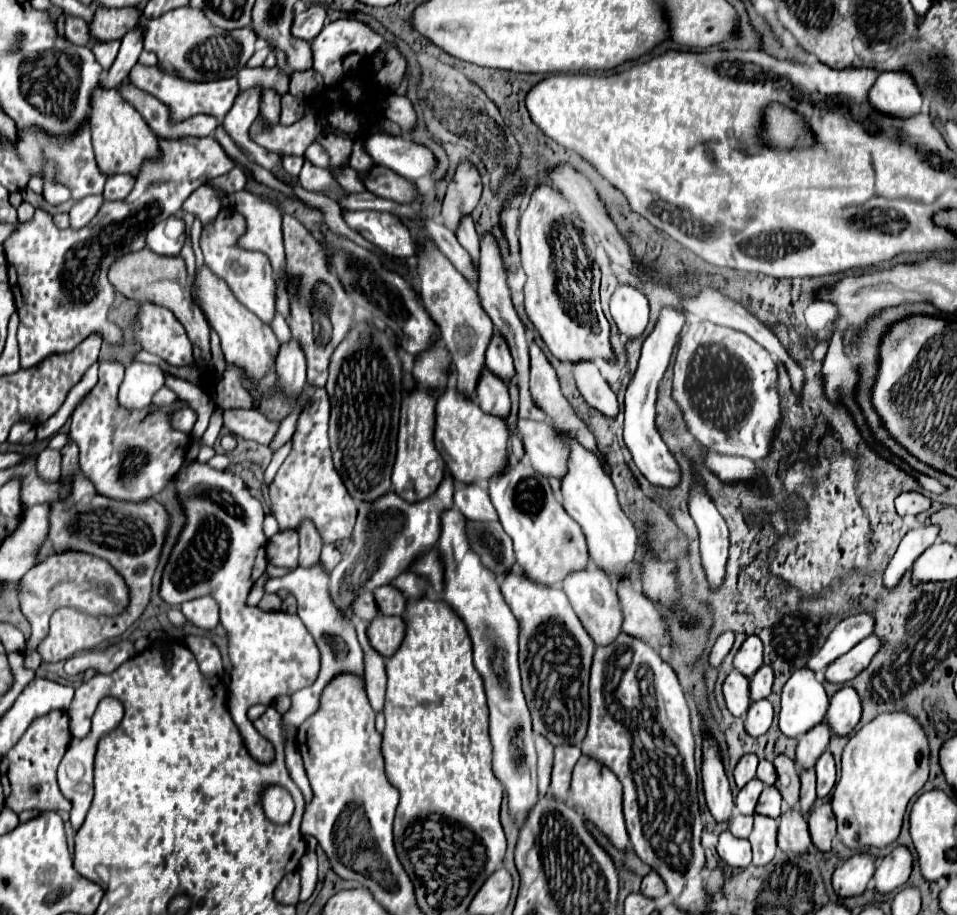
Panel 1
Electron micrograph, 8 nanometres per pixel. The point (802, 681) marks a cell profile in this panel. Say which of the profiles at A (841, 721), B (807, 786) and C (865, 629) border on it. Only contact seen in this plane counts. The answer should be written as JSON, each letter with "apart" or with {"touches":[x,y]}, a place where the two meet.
{"A":{"touches":[827,708]},"B":"apart","C":{"touches":[813,671]}}

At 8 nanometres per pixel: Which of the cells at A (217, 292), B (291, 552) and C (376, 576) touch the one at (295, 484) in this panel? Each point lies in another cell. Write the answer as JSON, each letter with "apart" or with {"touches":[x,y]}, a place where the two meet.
{"A":"apart","B":{"touches":[288,530]},"C":{"touches":[355,520]}}

